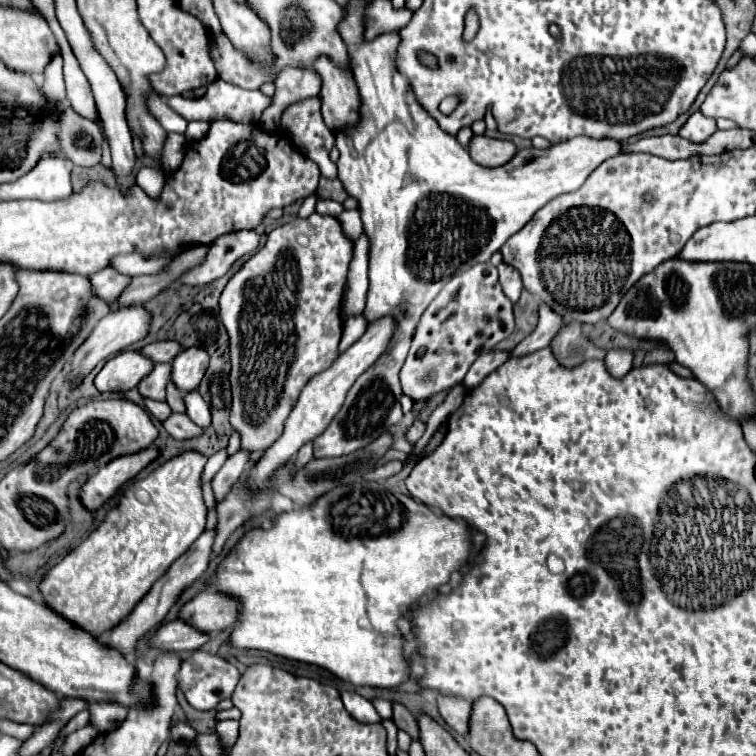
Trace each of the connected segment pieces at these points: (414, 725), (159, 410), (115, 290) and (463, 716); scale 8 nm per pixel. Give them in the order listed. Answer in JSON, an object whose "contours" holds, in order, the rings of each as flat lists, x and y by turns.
{"contours":[[[394,703,394,723,398,729,406,731,412,739,418,741,418,735,420,735,420,729,418,729,418,721,416,717,400,703]],[[144,397,144,405,146,405,146,409,158,419,158,421,164,421,172,411,170,411,170,407,164,403,164,401,156,401,156,399,148,399,148,397]],[[106,267,102,269,102,273,94,273,94,277,90,277,90,283,94,285,94,293,98,293,98,297,102,297,108,303,118,301,118,297,124,293,130,281,132,277,122,275,112,267]],[[438,695,438,709,442,719,460,735,468,735,470,731,470,715,472,715,472,703,464,701,462,697,450,697,450,695]]]}

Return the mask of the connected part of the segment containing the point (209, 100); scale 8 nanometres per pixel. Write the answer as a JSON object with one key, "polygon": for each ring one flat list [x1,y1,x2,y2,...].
{"polygon":[[222,79,214,81,214,85,208,85,208,91,200,99,186,99,182,95,174,95,166,99,166,105,172,107,176,113,180,113,186,121,216,121,218,117,234,117,236,121,258,121,262,111,270,105,270,97,262,95,260,91,246,91,234,85,224,83]]}

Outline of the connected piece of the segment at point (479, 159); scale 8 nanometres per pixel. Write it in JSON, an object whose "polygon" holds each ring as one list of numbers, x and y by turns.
{"polygon":[[474,135,470,139,468,153,478,165,498,167,498,165,504,165,506,161,510,161,510,157,514,157,516,147,512,141,506,141,506,139,492,139,486,135]]}

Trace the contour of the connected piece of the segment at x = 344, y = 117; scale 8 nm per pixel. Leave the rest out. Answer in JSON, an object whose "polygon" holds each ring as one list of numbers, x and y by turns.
{"polygon":[[320,55,314,61,312,69,322,79,320,101,322,101,324,123,332,131,356,123,360,97,352,73,342,69,340,65,334,65,334,61,326,55]]}

